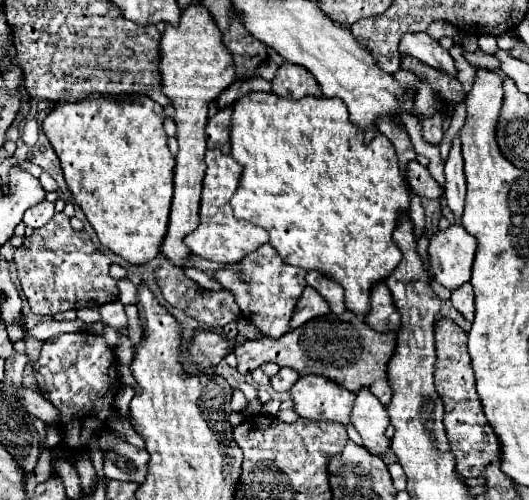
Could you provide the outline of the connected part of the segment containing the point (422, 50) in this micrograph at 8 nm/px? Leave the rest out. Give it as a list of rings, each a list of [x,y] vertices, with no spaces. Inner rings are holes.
[[[416,32],[416,34],[406,34],[400,40],[400,52],[402,54],[410,54],[414,58],[418,58],[420,62],[432,66],[432,68],[440,68],[450,76],[456,76],[456,68],[454,68],[454,60],[450,56],[448,50],[444,50],[438,40],[430,38],[426,32]]]

